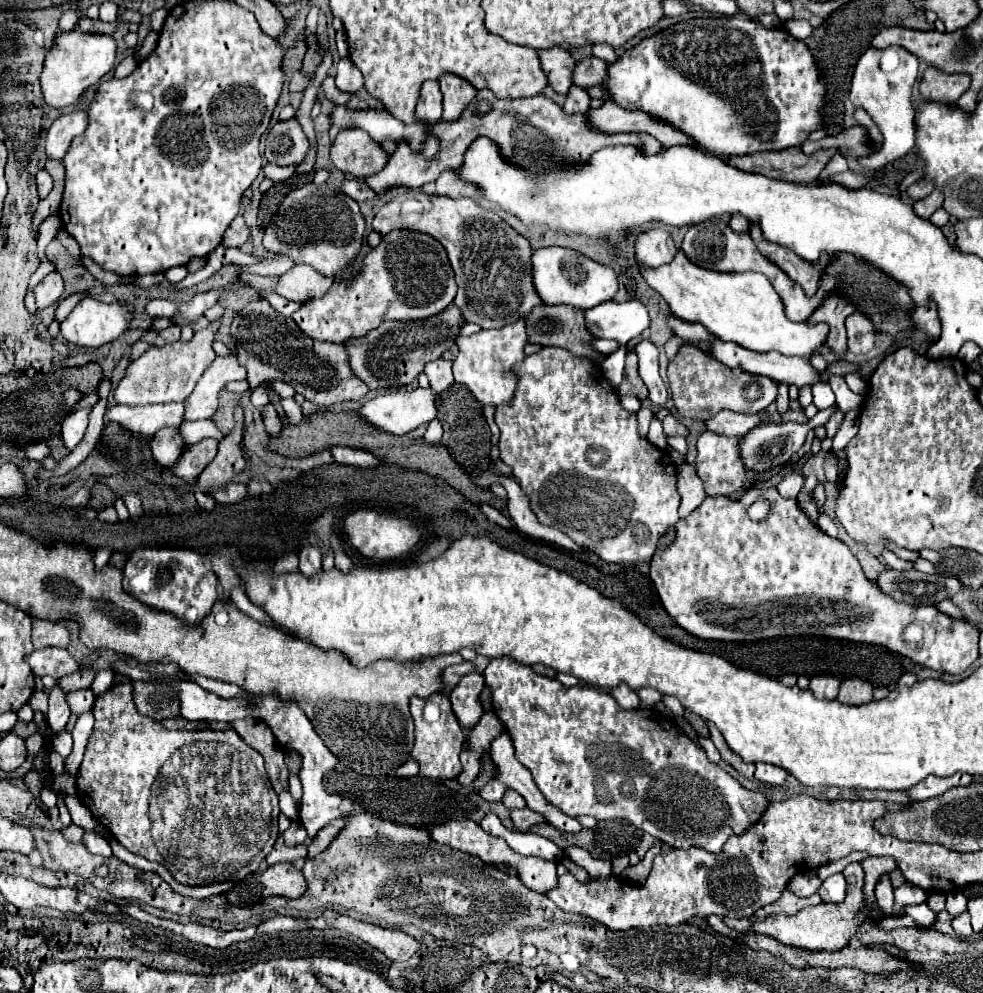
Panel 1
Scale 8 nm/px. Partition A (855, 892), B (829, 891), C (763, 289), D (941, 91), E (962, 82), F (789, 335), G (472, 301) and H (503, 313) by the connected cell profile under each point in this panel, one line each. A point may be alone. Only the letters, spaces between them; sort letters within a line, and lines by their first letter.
A
B
C F
D E
G H

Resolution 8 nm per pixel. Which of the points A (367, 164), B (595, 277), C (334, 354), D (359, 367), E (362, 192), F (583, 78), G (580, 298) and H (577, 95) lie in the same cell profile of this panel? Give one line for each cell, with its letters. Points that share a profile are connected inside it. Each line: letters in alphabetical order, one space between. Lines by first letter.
A
B G
C
D
E
F
H

